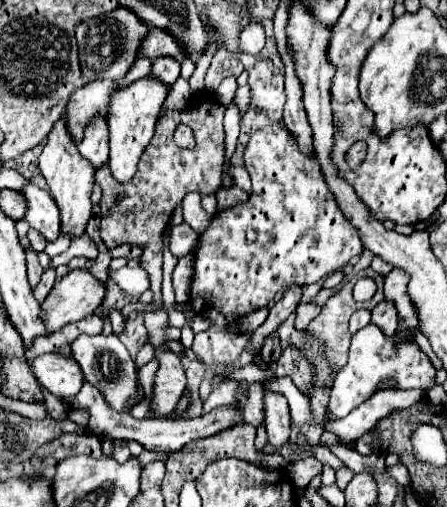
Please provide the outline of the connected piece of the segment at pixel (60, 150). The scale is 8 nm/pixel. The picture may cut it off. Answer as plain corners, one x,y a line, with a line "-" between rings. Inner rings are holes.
60,118
52,132
48,134
46,146
40,154
40,162
38,168
42,172
42,176
46,178
46,184
50,188
50,196
54,198
56,206
60,208
60,234
66,234
70,238
78,238
86,232
86,224
90,220
92,214
92,202
90,202
90,192
92,192
92,180
94,180
94,172
88,160
84,160
74,144
74,140
70,138
68,130
66,130
66,122
64,118

